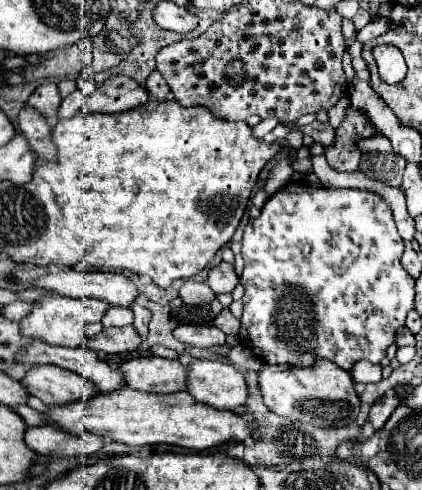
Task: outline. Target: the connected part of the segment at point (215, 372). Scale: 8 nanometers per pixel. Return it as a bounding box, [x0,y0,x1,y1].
[186,360,248,410]

